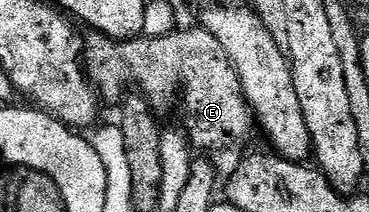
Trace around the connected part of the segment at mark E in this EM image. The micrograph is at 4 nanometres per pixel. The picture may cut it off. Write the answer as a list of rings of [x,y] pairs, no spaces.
[[[203,25],[193,31],[177,29],[161,39],[137,37],[117,41],[99,33],[86,39],[86,71],[92,86],[108,99],[125,98],[129,89],[138,89],[153,108],[168,103],[168,94],[176,86],[184,87],[183,130],[193,148],[204,151],[224,151],[236,147],[254,131],[252,107],[246,101],[242,81],[218,37]]]

